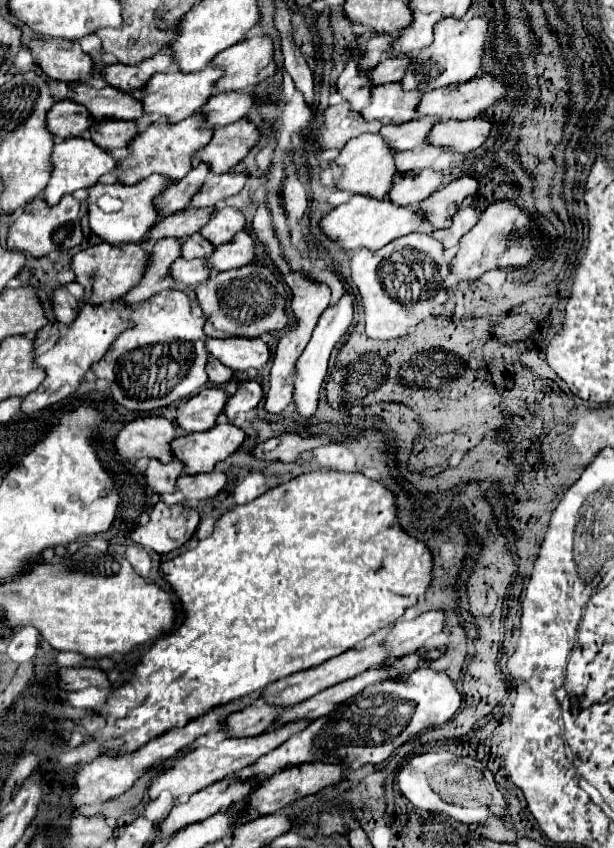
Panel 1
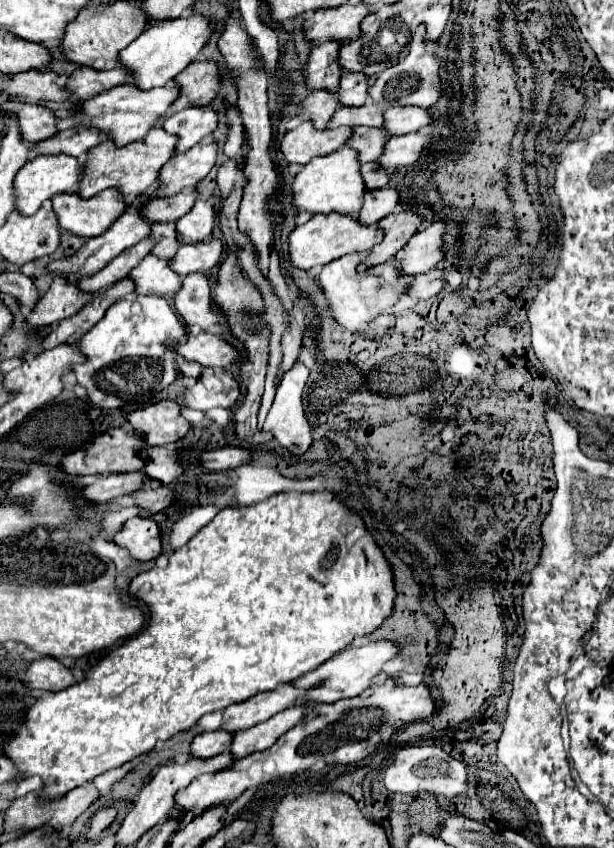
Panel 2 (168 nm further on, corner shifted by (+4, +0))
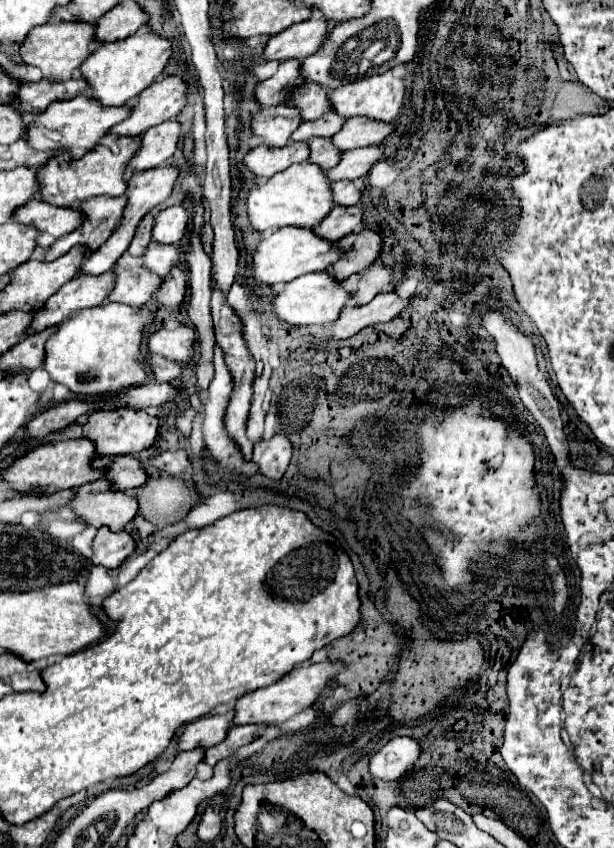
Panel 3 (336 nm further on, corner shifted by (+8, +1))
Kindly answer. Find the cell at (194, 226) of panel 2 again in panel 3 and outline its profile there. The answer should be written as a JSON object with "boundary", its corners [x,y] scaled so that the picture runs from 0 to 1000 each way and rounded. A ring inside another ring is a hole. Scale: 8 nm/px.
{"boundary":[[[296,242],[274,244],[254,254],[248,282],[257,287],[290,289],[306,272],[306,249]]]}

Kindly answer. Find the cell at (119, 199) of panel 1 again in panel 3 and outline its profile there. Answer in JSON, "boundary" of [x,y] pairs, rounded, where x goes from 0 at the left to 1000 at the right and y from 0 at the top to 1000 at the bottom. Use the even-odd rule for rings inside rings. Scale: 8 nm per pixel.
{"boundary":[[[52,235],[33,246],[26,246],[26,261],[59,268],[62,272],[75,272],[88,279],[98,279],[101,275],[117,275],[124,268],[130,268],[137,251],[127,246],[111,244],[85,244],[81,239],[72,239],[65,235]]]}

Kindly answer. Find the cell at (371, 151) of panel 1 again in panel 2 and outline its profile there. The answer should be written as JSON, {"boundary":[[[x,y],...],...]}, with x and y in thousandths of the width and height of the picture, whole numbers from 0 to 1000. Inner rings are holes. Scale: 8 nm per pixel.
{"boundary":[[[550,175],[534,184],[521,184],[495,193],[472,217],[469,241],[485,250],[505,252],[580,252],[593,233],[593,212],[586,208],[586,193],[580,191],[580,177]]]}

